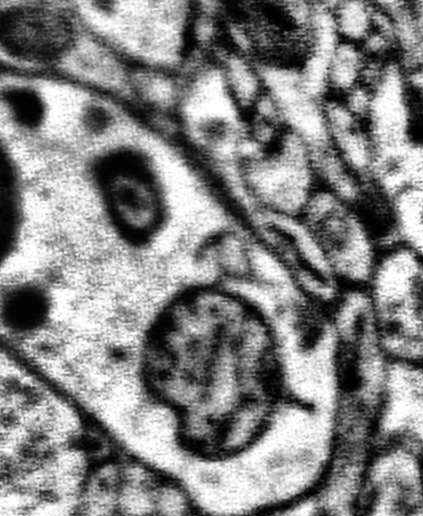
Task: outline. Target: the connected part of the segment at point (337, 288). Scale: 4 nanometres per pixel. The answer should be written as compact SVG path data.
M244 204L240 212L239 215L250 229L251 235L267 246L291 270L298 286L309 301L317 300L318 303L329 304L329 306L339 301L342 295L342 281L336 275L334 266L330 266L330 254L326 254L322 242L316 237L307 219L299 215L282 214L263 204L257 204L257 206Z

